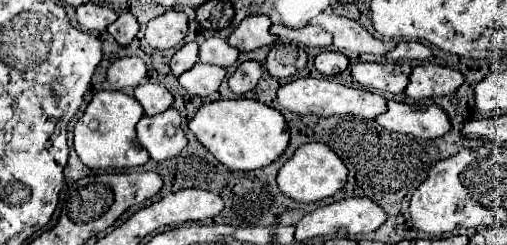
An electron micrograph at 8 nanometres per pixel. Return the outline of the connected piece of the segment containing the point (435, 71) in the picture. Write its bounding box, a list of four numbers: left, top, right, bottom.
[406,62,464,100]

